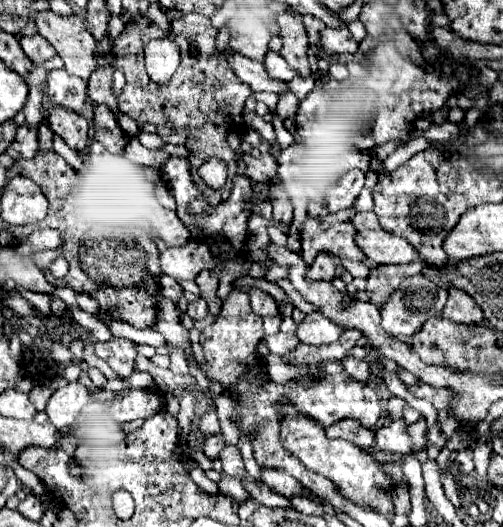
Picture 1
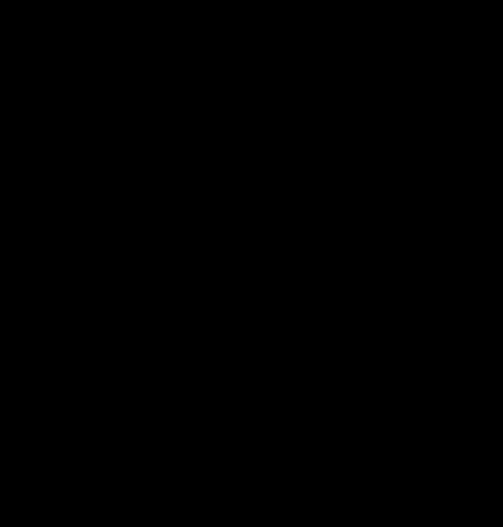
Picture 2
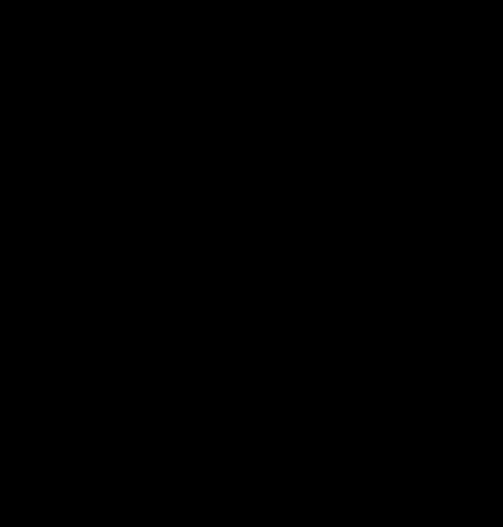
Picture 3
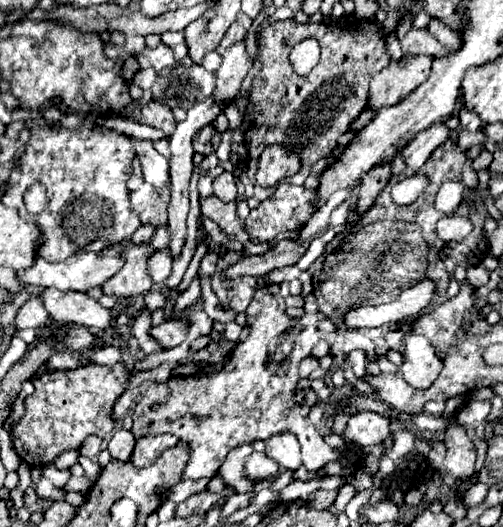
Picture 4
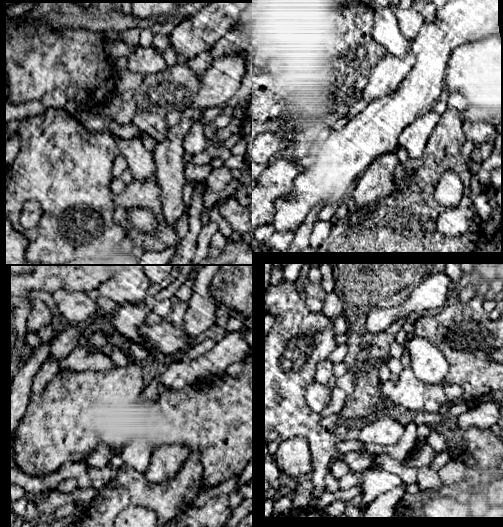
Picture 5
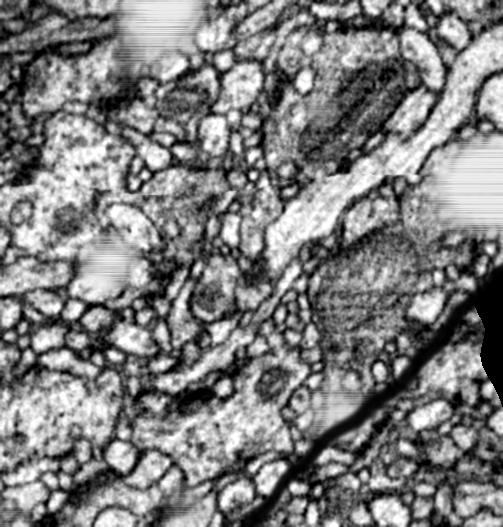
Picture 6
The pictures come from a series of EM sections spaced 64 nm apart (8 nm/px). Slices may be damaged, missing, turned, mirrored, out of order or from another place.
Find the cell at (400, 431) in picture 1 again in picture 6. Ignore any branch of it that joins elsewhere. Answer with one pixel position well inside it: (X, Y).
(121, 456)

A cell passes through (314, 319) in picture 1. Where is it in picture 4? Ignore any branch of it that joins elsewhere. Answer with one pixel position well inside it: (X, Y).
(171, 333)

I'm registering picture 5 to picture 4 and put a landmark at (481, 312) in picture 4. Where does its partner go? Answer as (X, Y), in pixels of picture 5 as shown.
(480, 314)

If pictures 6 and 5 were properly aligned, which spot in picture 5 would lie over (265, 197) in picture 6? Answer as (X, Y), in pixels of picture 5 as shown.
(270, 172)

